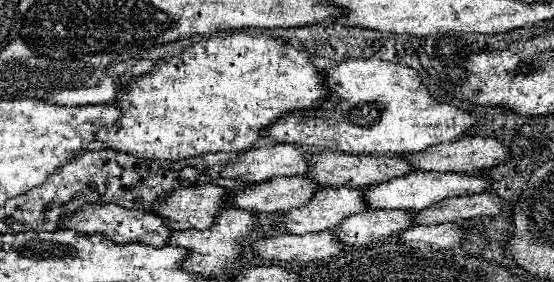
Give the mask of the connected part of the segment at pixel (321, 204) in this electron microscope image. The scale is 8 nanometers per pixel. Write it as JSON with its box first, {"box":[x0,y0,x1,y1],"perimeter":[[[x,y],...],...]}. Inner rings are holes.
{"box":[277,187,367,235],"perimeter":[[[331,187],[315,193],[307,205],[295,207],[289,213],[283,213],[277,223],[281,231],[305,235],[319,233],[323,229],[335,231],[341,219],[367,209],[363,203],[361,189],[351,187]]]}

